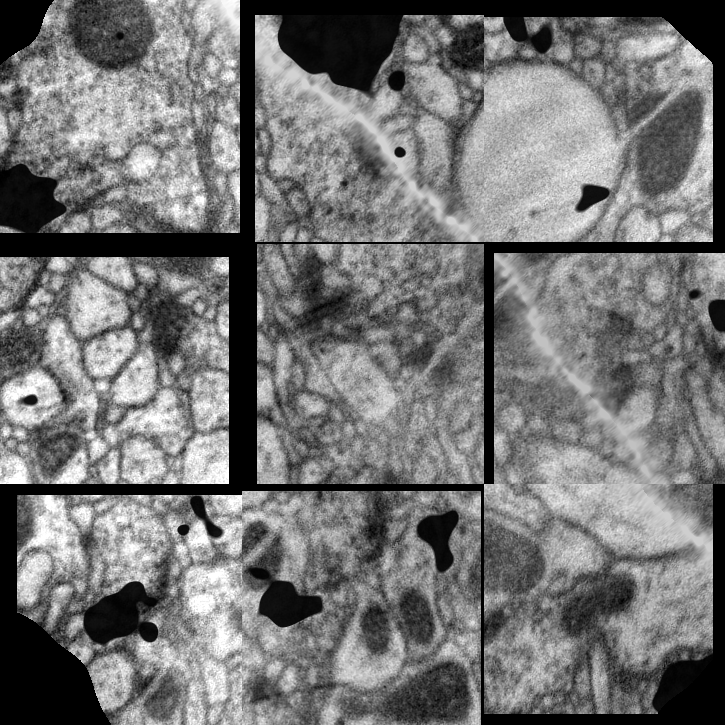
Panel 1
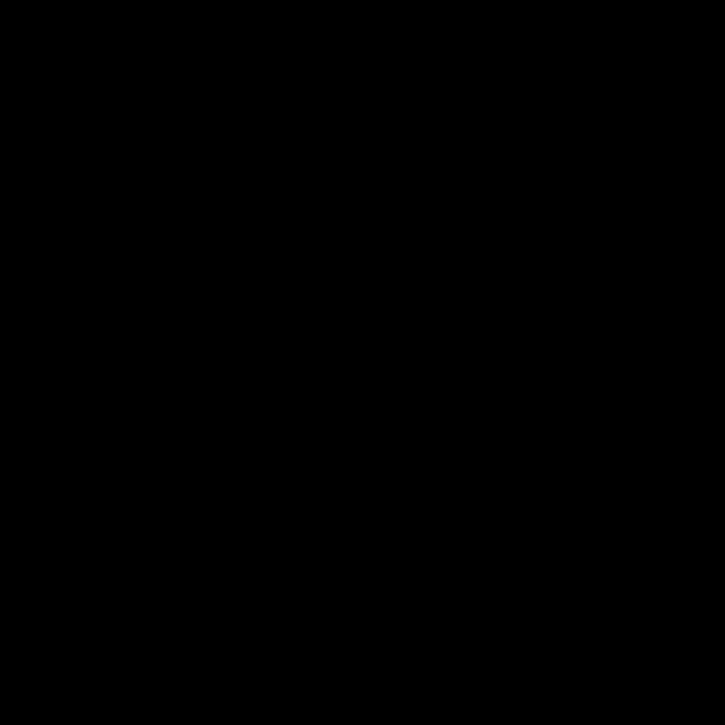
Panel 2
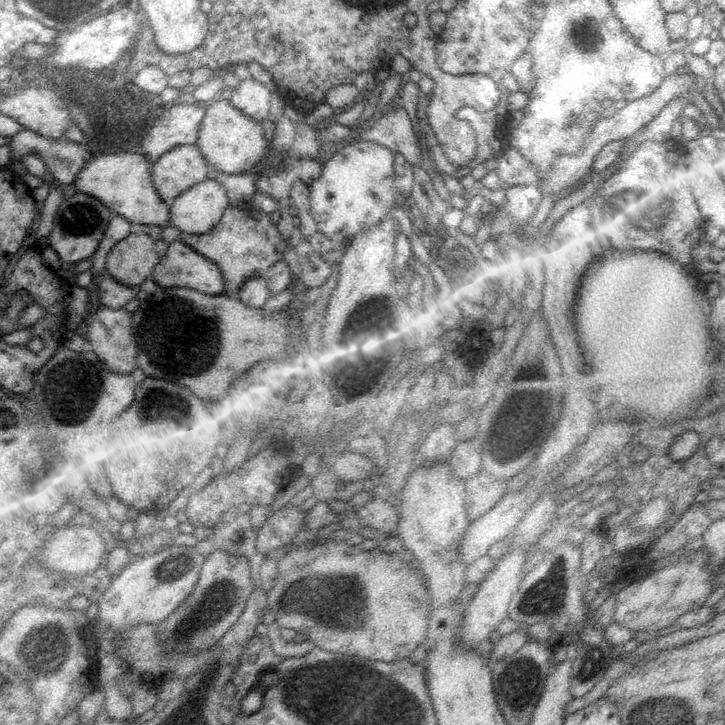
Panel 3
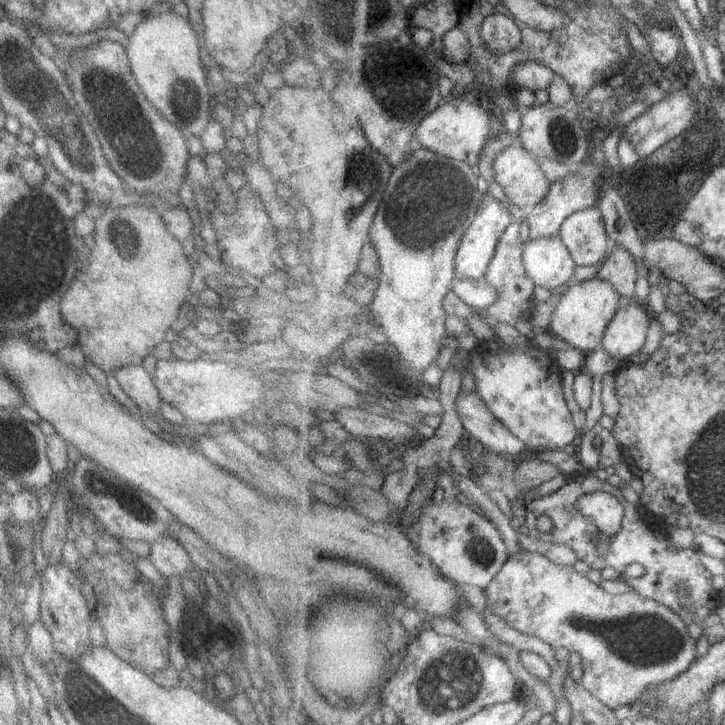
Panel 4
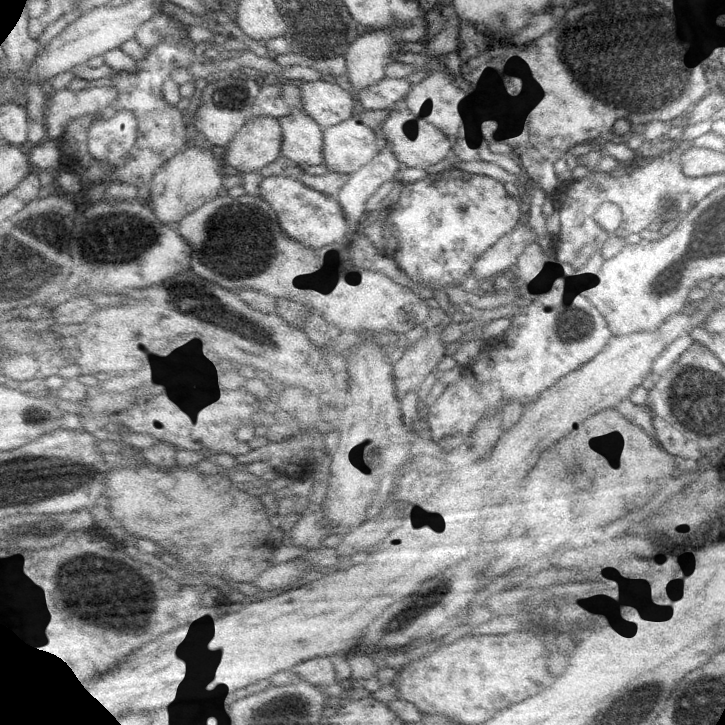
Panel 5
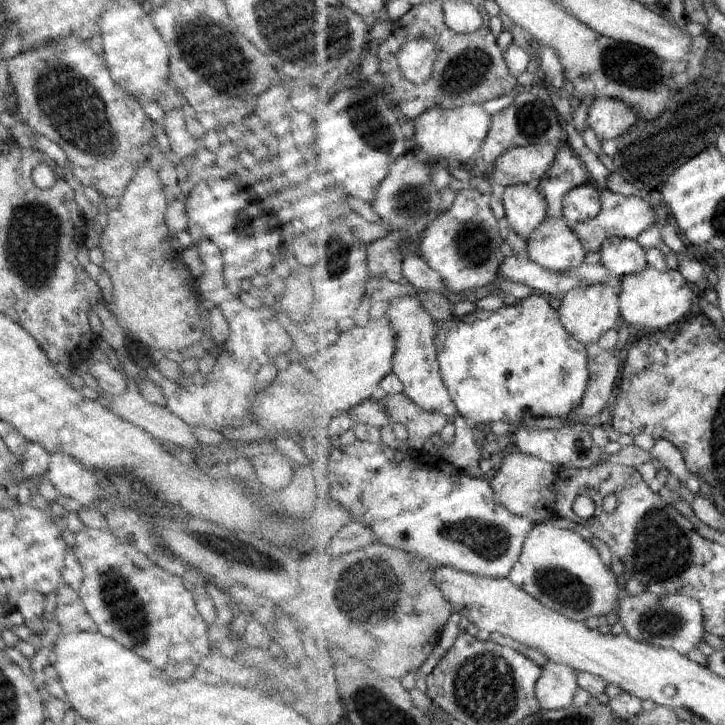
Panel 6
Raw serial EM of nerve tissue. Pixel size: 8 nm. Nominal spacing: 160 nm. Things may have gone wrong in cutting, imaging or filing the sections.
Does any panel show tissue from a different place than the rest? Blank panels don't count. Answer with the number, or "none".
none

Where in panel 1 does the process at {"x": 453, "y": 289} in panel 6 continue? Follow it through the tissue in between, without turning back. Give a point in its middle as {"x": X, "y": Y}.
{"x": 166, "y": 418}

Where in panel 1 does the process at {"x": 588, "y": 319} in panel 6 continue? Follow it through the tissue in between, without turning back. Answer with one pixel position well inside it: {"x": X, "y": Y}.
{"x": 93, "y": 302}

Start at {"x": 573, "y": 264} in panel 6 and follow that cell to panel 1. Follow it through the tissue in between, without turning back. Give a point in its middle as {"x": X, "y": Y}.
{"x": 135, "y": 383}

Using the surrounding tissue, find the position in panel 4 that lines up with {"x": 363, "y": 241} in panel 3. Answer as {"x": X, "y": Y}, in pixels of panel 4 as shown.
{"x": 484, "y": 395}

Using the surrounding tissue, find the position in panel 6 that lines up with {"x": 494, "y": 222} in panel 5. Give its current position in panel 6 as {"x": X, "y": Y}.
{"x": 546, "y": 408}

